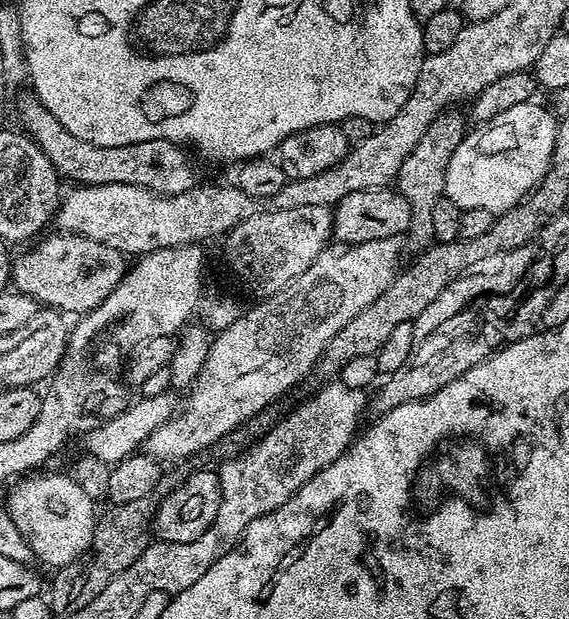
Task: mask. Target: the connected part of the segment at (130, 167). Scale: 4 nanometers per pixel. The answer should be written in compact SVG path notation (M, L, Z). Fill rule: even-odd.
M28 97L20 105L26 134L48 155L56 171L62 176L76 179L79 185L96 187L97 185L137 185L156 195L176 195L185 193L197 186L195 167L188 152L182 146L168 139L153 141L137 141L136 143L119 143L116 147L93 145L89 141L81 141L81 137L73 137L49 109L34 97Z

